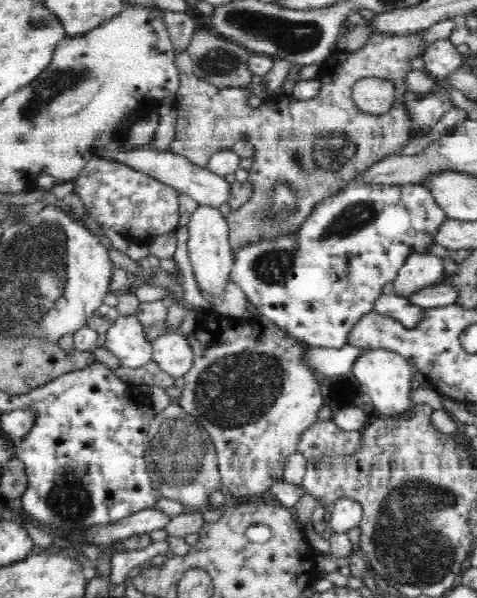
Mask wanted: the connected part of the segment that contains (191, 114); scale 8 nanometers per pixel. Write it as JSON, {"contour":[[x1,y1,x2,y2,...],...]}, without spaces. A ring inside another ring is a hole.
{"contour":[[423,30,415,31,407,34,385,34,377,31,369,37,366,45,360,48,357,51,344,51,344,50,334,50,330,55,322,62,322,67,320,69,319,80,321,80,321,90,318,96,311,100,296,100,291,97,289,94,276,94,274,97,268,98,264,97,264,103,261,104,258,108,251,108,248,104,249,96,252,96,252,90,248,88,225,88,217,89,215,86,208,84,207,82,201,81,200,78,195,77,195,74,192,70,192,64,190,56,186,53,186,50,183,52,176,52,175,54,175,64,178,65,179,75,180,75,180,88,178,89,176,98,177,106,177,123,175,126,175,140,170,145,170,151,173,154,181,155,185,159,188,159,193,164,200,166,201,168,206,168,208,166,208,161,211,159,211,156,215,152,221,150,228,150,233,145,241,140,247,140,253,145,253,164,251,170,249,170,249,175,247,181,252,184,253,194,251,198,241,206,238,210,231,211,229,216,226,218,227,225,229,226,229,240,232,250,232,256,235,256,236,248,248,246,249,243,256,243,259,239,275,239,279,235,291,235,296,234,297,231,301,228,301,224,305,224,305,220,309,218,316,211,316,208,323,202,328,196,335,195,336,192,339,192,341,188,345,185,351,183,353,178,356,178,357,175,363,174,367,171,372,164,380,163,381,160,388,160,393,158,393,156,401,156,400,152,405,148,408,140,414,134,409,112,406,112,408,106,406,106,407,100,405,100,405,94,407,94,407,86,405,86,405,77,409,72,413,71,411,67,411,60,421,56,425,52,425,45,423,45],[369,77,382,78,387,80,390,83,394,84,396,89,396,100,394,102,394,108,390,110,389,113,383,115,371,115,365,112,362,112,354,104,353,98,353,87,355,84,360,82,362,79,367,79]]}

